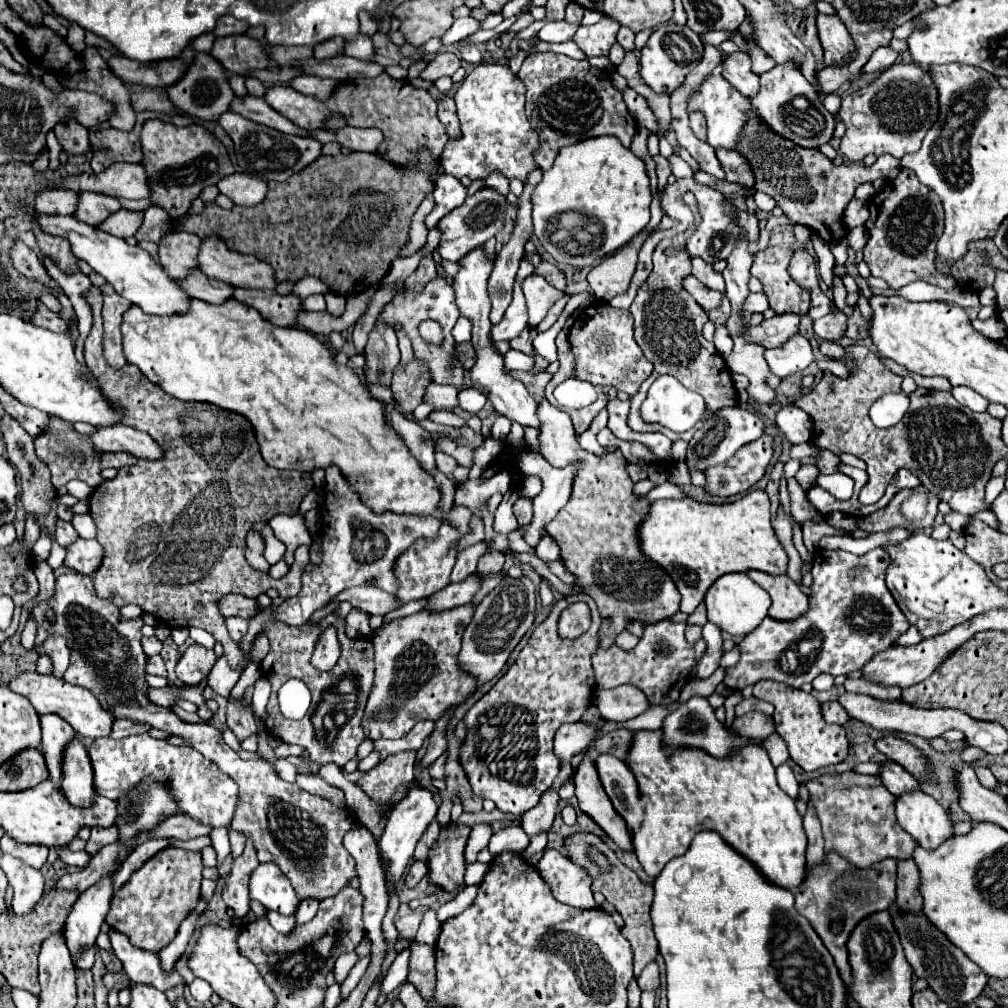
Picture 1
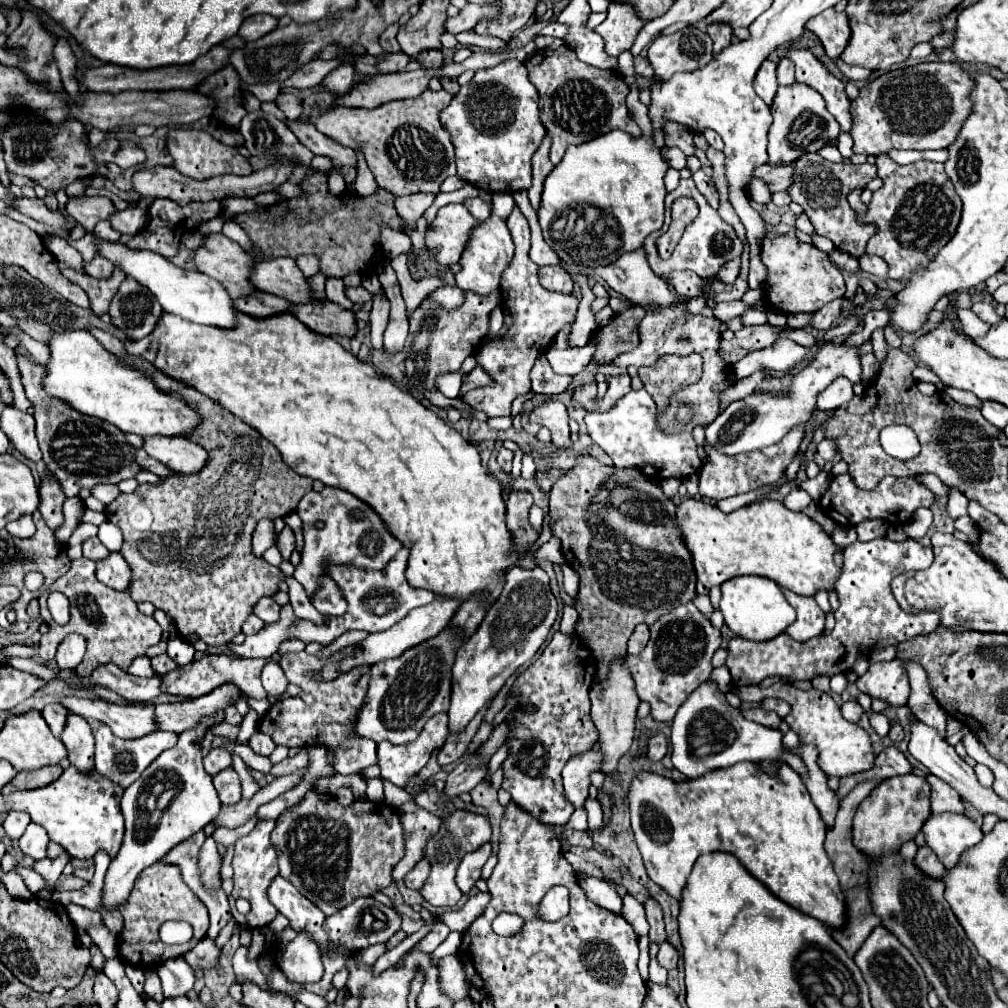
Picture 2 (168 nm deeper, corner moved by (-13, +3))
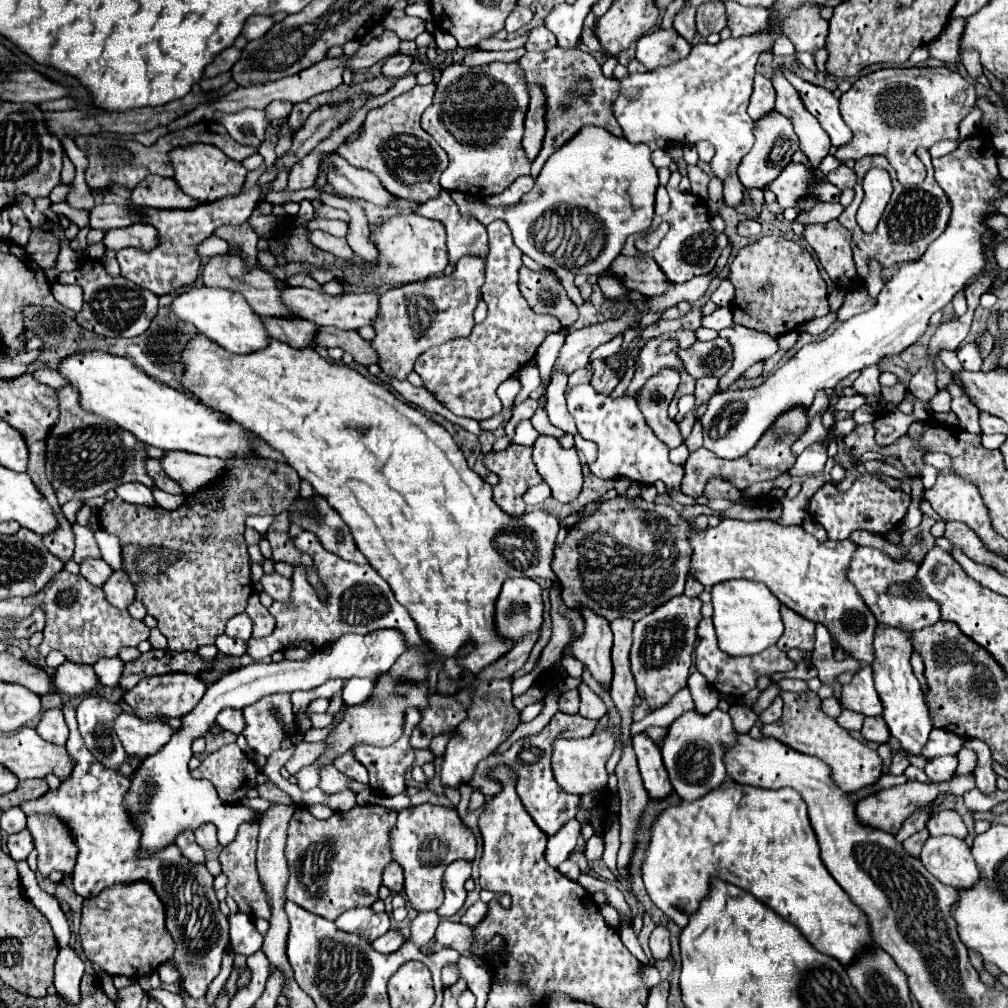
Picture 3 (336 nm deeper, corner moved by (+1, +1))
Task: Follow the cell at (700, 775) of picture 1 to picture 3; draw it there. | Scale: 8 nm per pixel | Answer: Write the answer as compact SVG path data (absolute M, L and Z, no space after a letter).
M726 778L718 788L714 788L712 792L704 794L702 798L694 800L694 802L680 802L676 806L668 806L657 818L652 822L650 826L650 840L648 840L648 846L646 846L646 854L644 854L644 860L642 860L642 882L644 882L644 888L650 896L650 900L670 918L674 920L680 928L686 924L690 912L694 912L702 900L702 896L706 896L708 892L708 878L710 876L718 876L722 878L724 882L732 882L734 886L750 892L754 898L758 898L760 902L764 902L768 908L772 908L776 914L780 914L784 920L788 920L790 924L794 924L796 928L802 930L802 934L810 940L810 944L814 948L818 948L820 952L828 954L828 956L834 956L840 964L850 964L856 954L860 950L864 950L866 946L874 944L872 942L872 936L870 936L870 930L868 930L868 920L864 916L864 912L848 900L848 894L838 886L838 882L830 876L830 872L826 870L826 866L822 864L820 860L820 848L818 848L818 842L816 842L816 836L814 836L814 830L810 826L810 820L808 820L808 812L806 812L806 804L804 800L790 788L782 788L782 790L764 790L764 788L754 788L754 786L740 786L738 782Z

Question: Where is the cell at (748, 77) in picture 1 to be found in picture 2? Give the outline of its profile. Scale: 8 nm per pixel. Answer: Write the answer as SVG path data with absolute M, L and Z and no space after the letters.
M766 60L758 74L756 74L756 80L754 80L754 90L756 94L768 104L772 106L772 100L776 96L776 90L778 90L778 82L776 82L776 62L772 60Z

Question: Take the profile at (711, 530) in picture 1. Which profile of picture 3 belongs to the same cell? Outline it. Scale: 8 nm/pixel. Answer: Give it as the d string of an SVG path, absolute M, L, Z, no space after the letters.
M722 518L718 526L708 526L706 530L696 530L690 524L688 540L692 546L690 578L706 588L732 578L762 582L784 606L812 622L824 622L846 654L864 664L874 664L872 640L876 620L870 616L866 604L862 604L858 592L854 592L854 586L846 584L846 564L850 564L850 556L854 554L854 542L818 542L802 526L782 526L774 520L744 522L728 518Z

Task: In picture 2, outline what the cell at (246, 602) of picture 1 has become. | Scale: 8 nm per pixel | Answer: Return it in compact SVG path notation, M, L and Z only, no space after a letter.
M260 598L260 602L254 606L254 614L266 624L274 624L280 618L280 606L274 602L274 598Z

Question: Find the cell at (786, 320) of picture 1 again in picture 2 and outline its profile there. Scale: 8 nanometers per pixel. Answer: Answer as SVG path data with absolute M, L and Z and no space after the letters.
M764 324L764 326L744 326L734 334L732 340L720 340L720 354L724 354L724 360L734 366L740 358L748 356L748 352L760 350L770 346L778 340L780 328Z

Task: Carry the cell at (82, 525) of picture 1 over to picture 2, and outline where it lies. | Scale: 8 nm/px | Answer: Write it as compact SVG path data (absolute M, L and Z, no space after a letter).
M104 520L104 522L100 524L98 538L100 538L100 542L102 542L110 552L120 552L120 546L122 546L122 542L124 542L120 528L118 528L116 524L108 522L108 520Z

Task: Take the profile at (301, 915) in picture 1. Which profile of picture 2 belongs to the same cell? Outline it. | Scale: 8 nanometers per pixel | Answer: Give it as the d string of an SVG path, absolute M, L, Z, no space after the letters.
M298 934L278 954L278 968L290 982L298 984L312 984L318 982L320 976L324 976L320 952L306 934Z

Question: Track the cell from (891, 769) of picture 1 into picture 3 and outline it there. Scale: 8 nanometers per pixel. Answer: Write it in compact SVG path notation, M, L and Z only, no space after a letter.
M940 810L940 812L934 812L928 822L926 822L926 828L930 834L934 836L942 836L942 834L952 834L952 836L958 836L958 838L966 838L968 830L960 818L960 814L956 810Z

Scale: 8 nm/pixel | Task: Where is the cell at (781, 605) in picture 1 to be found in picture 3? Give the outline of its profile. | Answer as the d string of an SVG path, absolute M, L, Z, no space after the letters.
M782 606L782 620L784 620L784 634L778 640L778 648L788 652L790 648L802 648L806 652L812 650L814 644L814 622L804 616L798 616L794 610Z

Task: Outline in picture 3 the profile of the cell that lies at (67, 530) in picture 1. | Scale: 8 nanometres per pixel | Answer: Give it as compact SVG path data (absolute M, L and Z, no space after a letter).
M86 558L80 564L80 574L86 576L86 580L90 580L94 586L102 586L102 582L106 580L106 576L110 576L112 568L102 560L102 558Z

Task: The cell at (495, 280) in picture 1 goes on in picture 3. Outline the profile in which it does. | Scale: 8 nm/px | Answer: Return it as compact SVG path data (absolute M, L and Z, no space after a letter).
M532 88L530 92L530 106L526 112L526 132L524 132L524 152L528 162L532 162L540 148L542 148L542 138L544 138L544 96L538 92L538 88Z

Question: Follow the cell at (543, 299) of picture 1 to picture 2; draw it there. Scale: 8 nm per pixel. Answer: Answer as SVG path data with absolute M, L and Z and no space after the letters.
M518 206L514 208L514 212L508 218L508 230L512 234L516 252L514 252L514 258L506 266L506 270L502 274L502 280L500 280L500 294L502 294L502 308L504 308L504 324L502 324L500 332L496 332L496 334L494 332L488 332L482 338L480 348L474 354L476 365L481 366L492 377L494 383L490 386L476 388L476 390L466 393L463 398L463 401L473 407L474 410L482 410L488 416L510 416L512 400L516 396L526 394L530 390L530 378L528 378L528 374L530 374L536 358L542 356L540 350L548 350L550 348L550 344L554 342L556 334L564 326L568 326L568 324L574 322L576 310L578 310L578 300L574 296L566 296L566 294L558 294L558 292L548 292L546 288L540 286L540 282L538 282L538 266L528 256L528 250L530 250L530 226L528 226L528 220L522 216L522 212L520 212Z

